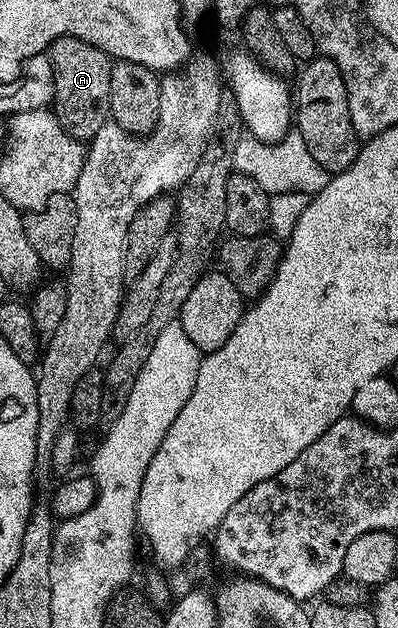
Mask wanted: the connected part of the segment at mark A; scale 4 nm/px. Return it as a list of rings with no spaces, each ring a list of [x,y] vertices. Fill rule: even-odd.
[[[75,36],[56,38],[49,46],[48,55],[54,71],[52,111],[69,136],[89,142],[93,140],[96,130],[100,130],[100,126],[108,120],[111,57]]]

